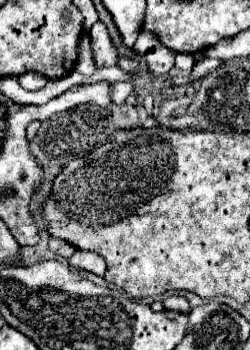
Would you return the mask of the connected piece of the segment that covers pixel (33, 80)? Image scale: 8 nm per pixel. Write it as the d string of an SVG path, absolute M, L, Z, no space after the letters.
M32 71L20 75L18 80L22 87L30 91L38 91L48 83L48 77Z

